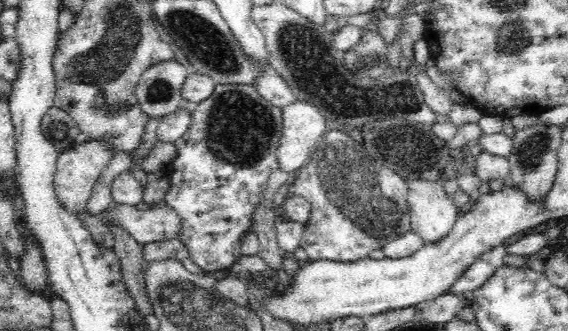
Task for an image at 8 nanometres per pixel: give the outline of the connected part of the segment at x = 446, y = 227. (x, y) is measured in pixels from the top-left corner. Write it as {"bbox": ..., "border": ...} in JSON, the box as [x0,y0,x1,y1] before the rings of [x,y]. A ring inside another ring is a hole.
{"bbox":[405,180,459,244],"border":[[[405,180],[407,216],[411,229],[428,244],[442,238],[453,227],[459,208],[448,198],[443,181]]]}

